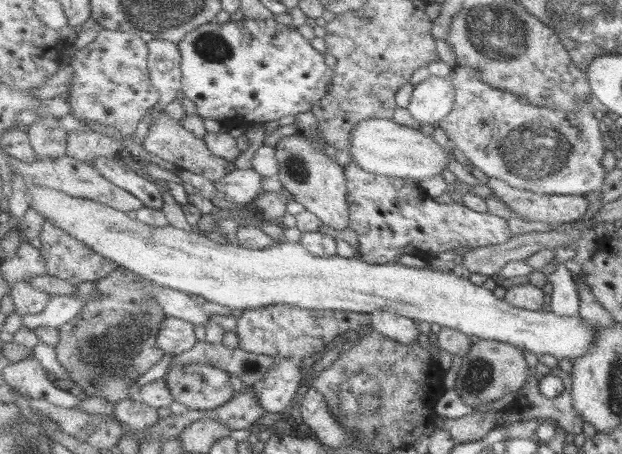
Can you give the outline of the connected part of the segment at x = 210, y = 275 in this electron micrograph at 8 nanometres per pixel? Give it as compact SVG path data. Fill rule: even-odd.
M34 186L32 190L29 190L29 195L32 196L31 207L36 208L46 217L46 220L57 223L63 230L71 233L104 257L109 257L120 266L127 267L139 276L156 281L162 286L193 296L198 295L202 300L221 303L233 310L245 311L276 304L369 314L382 309L418 319L425 328L433 323L440 323L443 327L459 329L469 336L476 335L481 340L496 340L517 345L535 353L538 357L553 355L558 361L568 357L572 363L587 356L587 353L599 343L596 325L581 315L564 317L553 310L546 312L512 305L506 298L498 299L494 291L482 286L482 283L476 283L472 277L458 277L452 271L442 272L442 270L408 267L400 263L372 265L359 257L320 257L313 254L301 241L289 242L282 239L274 247L268 249L250 249L241 244L216 243L204 234L198 234L193 230L186 231L172 225L156 227L138 218L132 219L124 210L106 205L102 201L74 197L70 193L47 186Z

